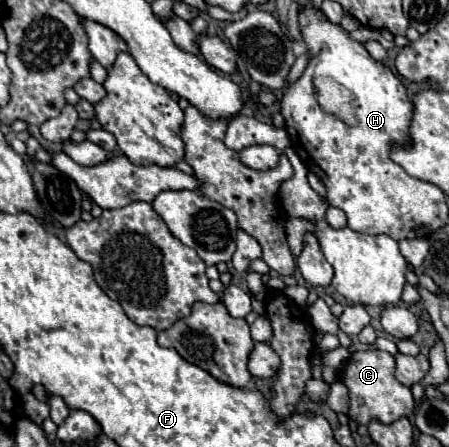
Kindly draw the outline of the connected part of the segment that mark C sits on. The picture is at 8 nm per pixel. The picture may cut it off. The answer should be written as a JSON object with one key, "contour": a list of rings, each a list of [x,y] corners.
{"contour":[[[367,349],[351,353],[339,373],[339,381],[349,389],[349,417],[359,425],[369,425],[373,419],[389,425],[413,413],[415,401],[411,389],[395,379],[395,357],[387,351]]]}

